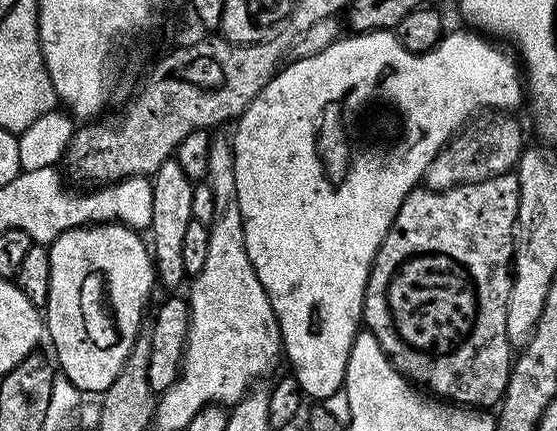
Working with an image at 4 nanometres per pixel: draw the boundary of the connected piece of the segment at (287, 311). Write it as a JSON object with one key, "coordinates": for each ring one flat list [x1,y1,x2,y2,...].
{"coordinates":[[389,30,349,34,349,37,346,35,344,38,338,38,331,46,327,46,327,50,319,50,319,54,294,59,294,64,286,63,274,74,271,82,263,86,263,90,253,99,251,106,247,106,247,110,236,121,237,137,234,135,231,143,235,158,233,169,237,179,239,210,245,219,245,249,251,258,251,266,271,302,271,310,281,331,284,359,289,359,290,366,294,368,291,375,298,380,302,393,308,399,310,396,313,402,325,401,343,388,353,339,357,337,363,324,365,287,369,281,369,271,373,268,373,259,391,222,395,222,395,214,399,214,399,206,403,206,405,196,422,183,433,159,474,117,486,110,513,110,520,100,522,103,523,72,518,61,512,55,509,57,503,49,488,44,493,42,484,35,473,30,468,31,450,31,442,36,435,47,426,52,407,50,407,46,403,46,403,42,399,42,399,38]]}

